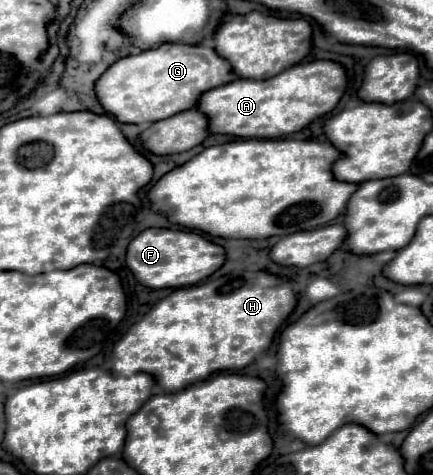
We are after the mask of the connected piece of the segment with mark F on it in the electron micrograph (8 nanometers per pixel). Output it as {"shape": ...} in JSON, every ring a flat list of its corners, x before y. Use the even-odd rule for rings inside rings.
{"shape":[[149,228,127,246,125,264,135,280,147,288,183,288,209,278,225,262,225,250,195,232]]}

